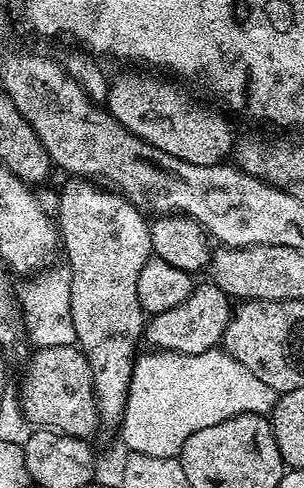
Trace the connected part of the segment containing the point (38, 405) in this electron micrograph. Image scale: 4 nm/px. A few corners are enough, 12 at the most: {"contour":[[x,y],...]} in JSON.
{"contour":[[79,347],[36,348],[20,408],[40,430],[91,437],[100,419]]}

